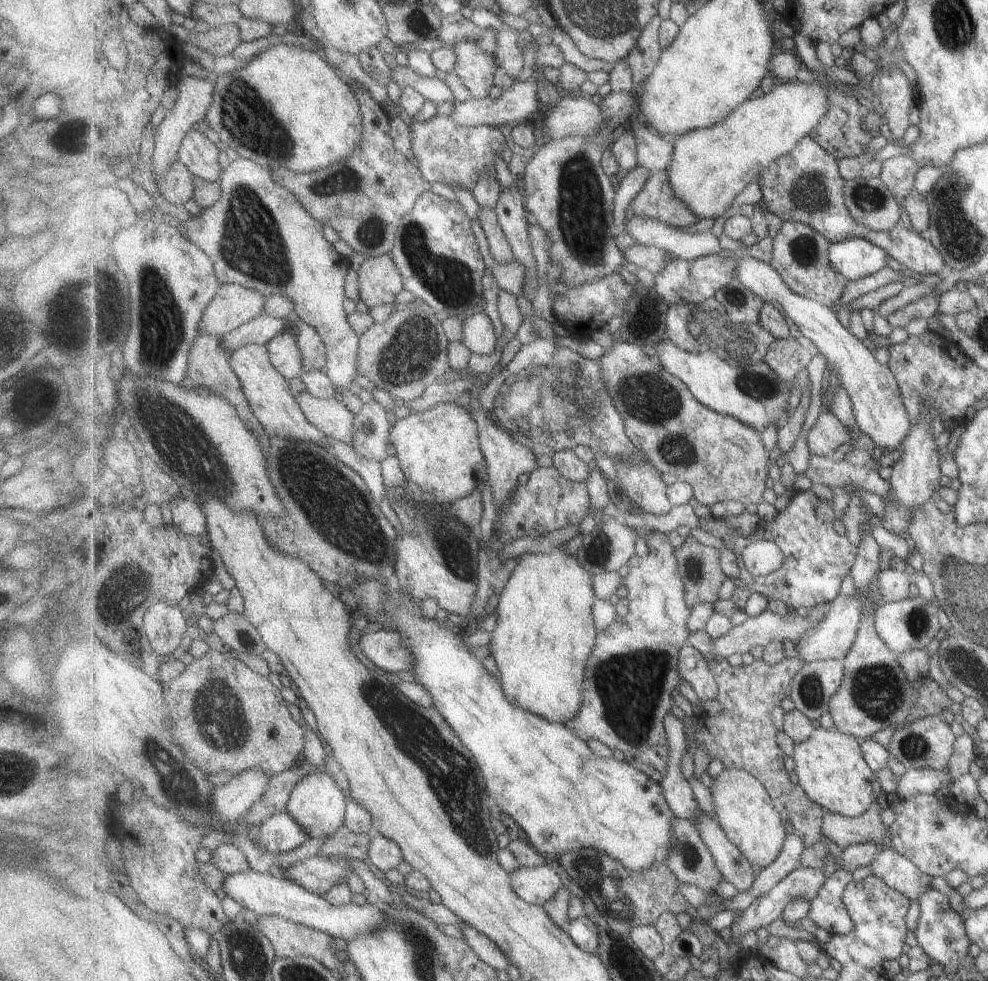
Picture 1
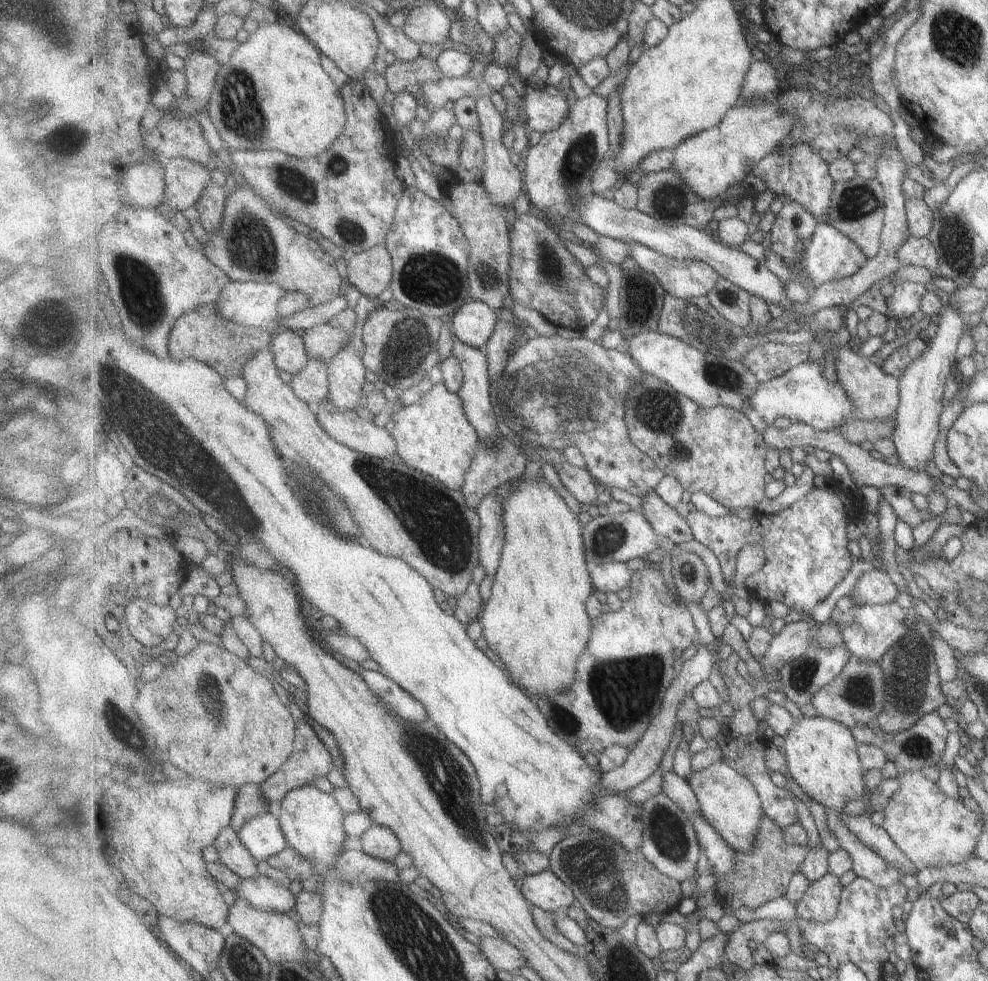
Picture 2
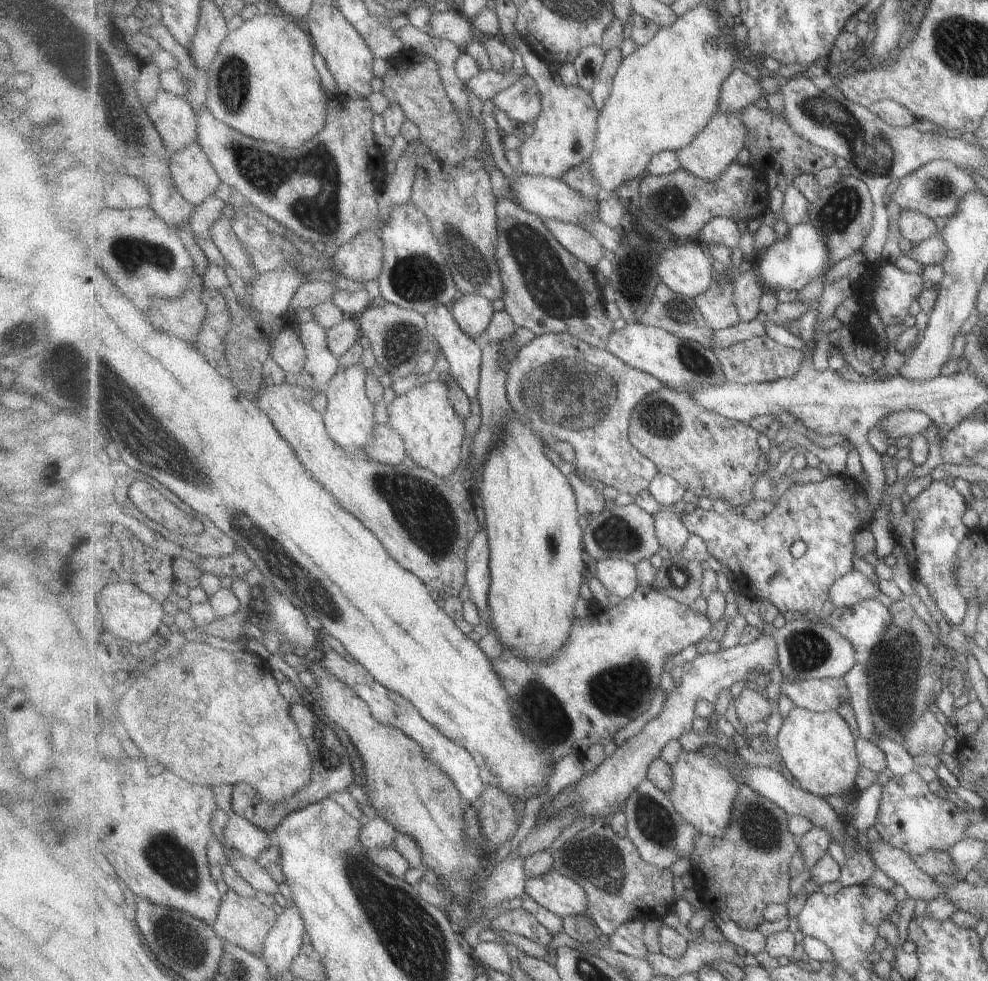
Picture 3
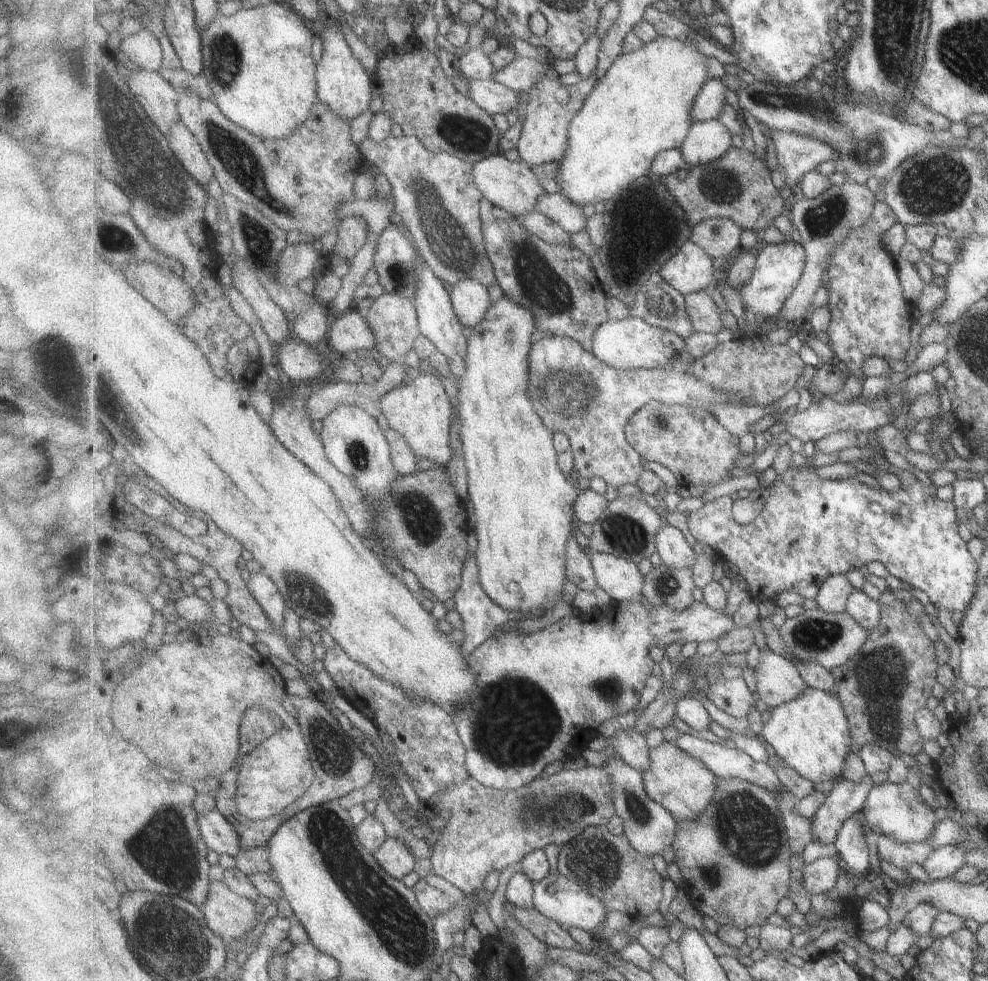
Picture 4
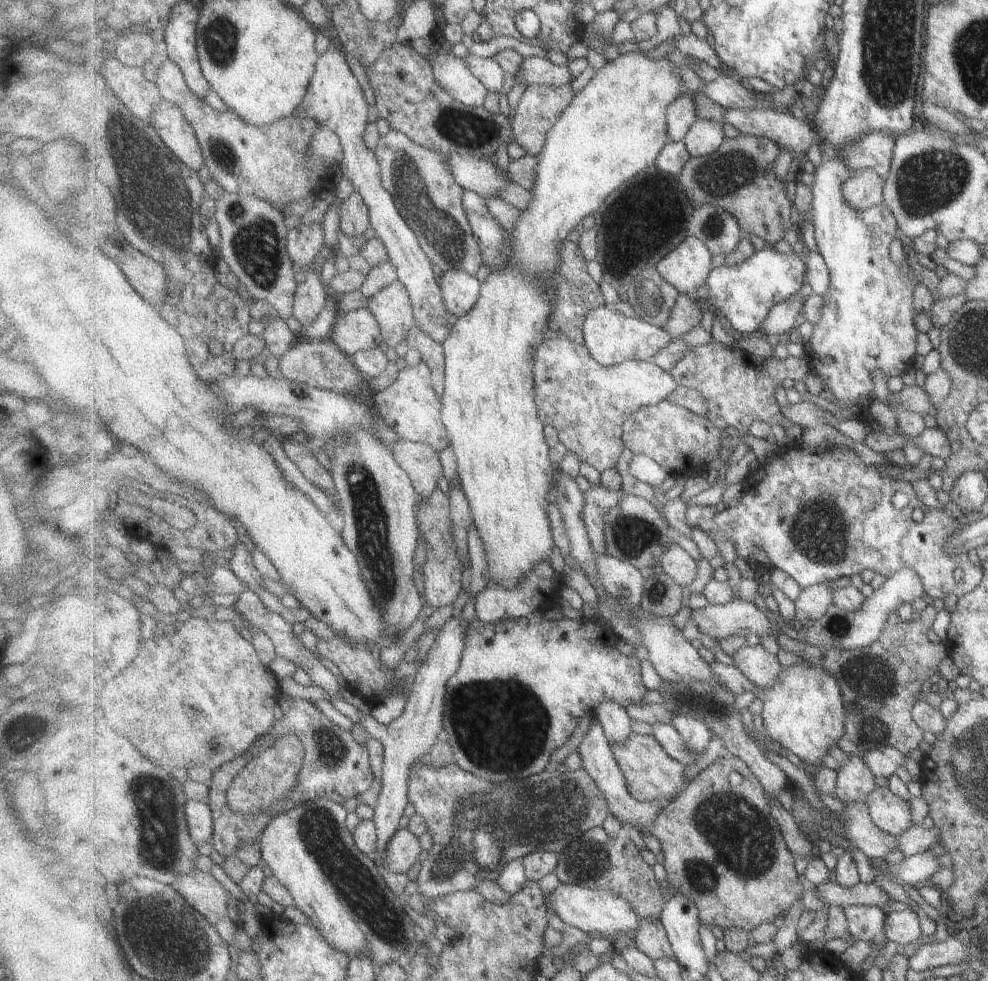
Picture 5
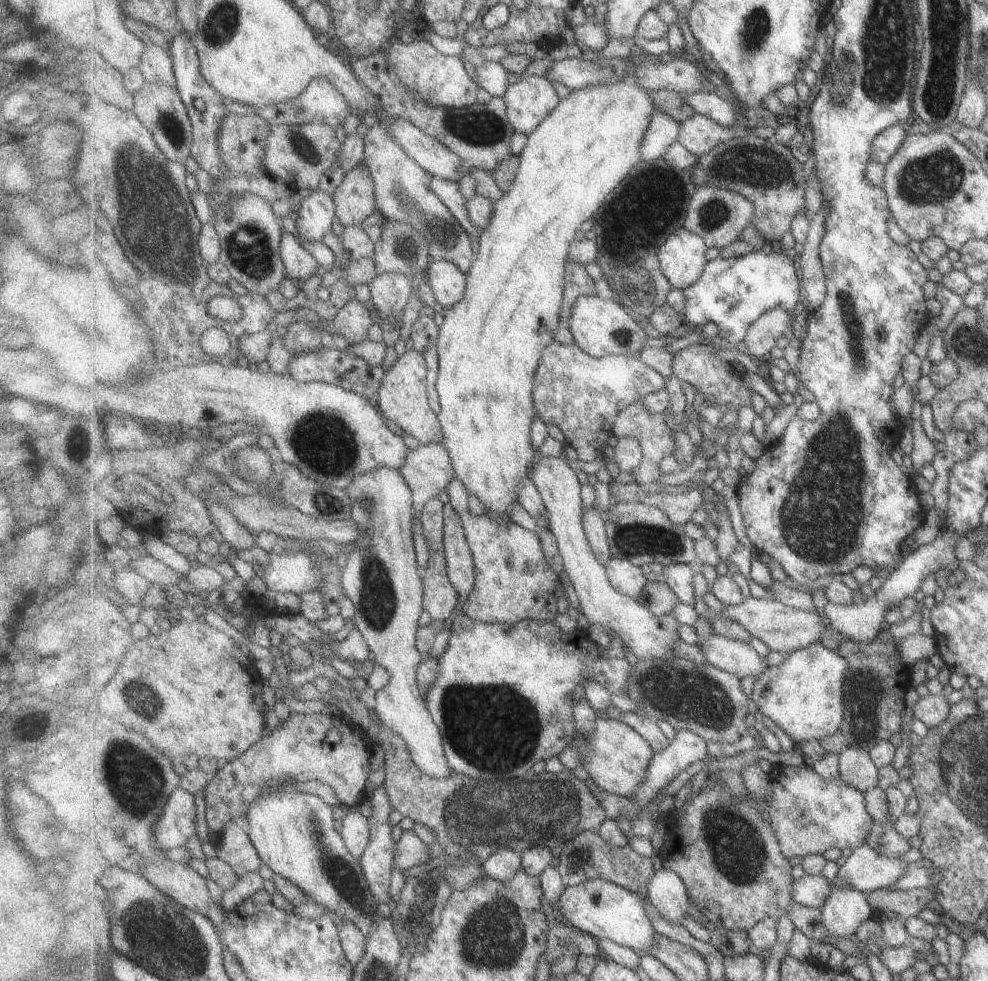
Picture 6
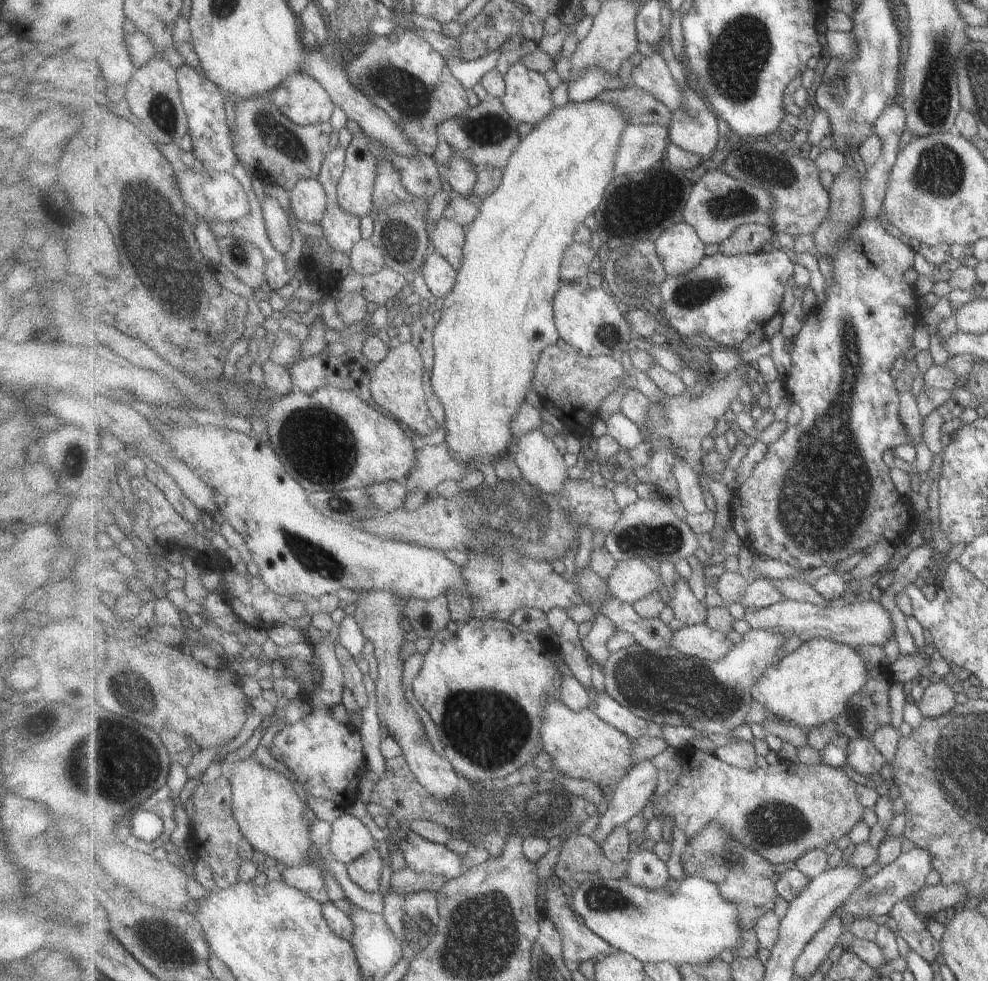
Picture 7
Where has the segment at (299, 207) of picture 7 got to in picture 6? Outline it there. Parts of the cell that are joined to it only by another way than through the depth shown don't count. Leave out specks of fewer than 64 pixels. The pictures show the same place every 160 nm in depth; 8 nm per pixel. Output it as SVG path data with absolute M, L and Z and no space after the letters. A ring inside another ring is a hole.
M319 188L305 191L306 196L300 203L300 218L297 221L297 240L305 243L322 241L331 233L331 226L337 222L334 196Z

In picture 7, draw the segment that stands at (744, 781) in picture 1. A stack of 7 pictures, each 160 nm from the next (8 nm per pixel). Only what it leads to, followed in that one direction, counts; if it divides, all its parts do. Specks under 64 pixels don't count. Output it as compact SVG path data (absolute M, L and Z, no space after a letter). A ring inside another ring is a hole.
M551 701L544 710L540 731L544 751L551 754L554 769L568 777L616 788L635 768L632 738L605 722L591 708L574 711L562 701Z

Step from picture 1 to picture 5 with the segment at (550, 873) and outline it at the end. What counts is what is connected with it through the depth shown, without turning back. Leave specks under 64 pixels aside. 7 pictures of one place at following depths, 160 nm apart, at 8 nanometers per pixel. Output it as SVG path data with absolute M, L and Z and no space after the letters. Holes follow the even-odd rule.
M560 883L559 886L546 896L546 904L554 910L563 923L570 927L579 928L590 936L615 936L633 931L634 934L640 923L640 916L634 911L627 899L620 897L607 889L592 889L589 887Z

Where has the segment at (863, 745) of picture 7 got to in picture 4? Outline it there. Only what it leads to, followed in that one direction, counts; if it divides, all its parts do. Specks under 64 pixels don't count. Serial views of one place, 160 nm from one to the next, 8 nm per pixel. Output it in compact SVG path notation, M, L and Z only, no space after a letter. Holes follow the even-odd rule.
M869 774L858 783L845 778L840 778L834 783L825 804L819 808L812 820L814 840L823 844L833 844L845 821L863 810L873 787Z

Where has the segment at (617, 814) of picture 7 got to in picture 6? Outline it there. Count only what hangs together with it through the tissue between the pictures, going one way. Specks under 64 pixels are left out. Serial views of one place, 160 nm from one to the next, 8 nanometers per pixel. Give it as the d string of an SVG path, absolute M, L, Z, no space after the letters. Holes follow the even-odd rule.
M679 730L677 736L662 752L655 752L651 764L647 766L645 778L639 782L635 794L631 796L641 808L647 807L671 780L675 780L691 764L709 757L707 740L690 732Z

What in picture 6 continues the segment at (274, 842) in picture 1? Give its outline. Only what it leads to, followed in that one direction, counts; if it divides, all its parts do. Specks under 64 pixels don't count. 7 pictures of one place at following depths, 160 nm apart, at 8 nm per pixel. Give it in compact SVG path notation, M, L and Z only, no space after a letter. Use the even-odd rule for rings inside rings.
M178 787L173 795L165 804L163 815L159 817L159 821L155 826L155 839L158 847L163 850L173 849L177 847L185 847L189 842L189 838L193 838L197 834L197 806L195 806L195 796Z

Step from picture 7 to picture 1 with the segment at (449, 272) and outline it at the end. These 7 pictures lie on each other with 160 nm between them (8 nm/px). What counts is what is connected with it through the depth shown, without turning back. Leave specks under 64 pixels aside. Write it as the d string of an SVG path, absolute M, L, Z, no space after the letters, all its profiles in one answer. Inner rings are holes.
M484 310L464 316L463 338L461 341L475 354L487 356L497 348L497 334L491 318Z

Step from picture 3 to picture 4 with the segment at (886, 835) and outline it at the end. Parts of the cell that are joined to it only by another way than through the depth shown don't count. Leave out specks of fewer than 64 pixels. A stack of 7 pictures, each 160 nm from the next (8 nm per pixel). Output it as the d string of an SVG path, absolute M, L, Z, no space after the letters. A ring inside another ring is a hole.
M885 781L874 785L863 808L865 822L873 832L887 835L900 843L925 843L939 824L935 817L935 809L930 807L921 796L920 789L911 784Z

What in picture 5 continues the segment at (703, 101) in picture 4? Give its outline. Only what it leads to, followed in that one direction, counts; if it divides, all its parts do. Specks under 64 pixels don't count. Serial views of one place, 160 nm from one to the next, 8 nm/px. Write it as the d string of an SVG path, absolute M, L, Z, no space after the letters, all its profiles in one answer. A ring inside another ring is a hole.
M685 94L684 97L677 98L672 106L667 110L667 134L669 140L684 141L689 128L697 122L697 104L693 94Z

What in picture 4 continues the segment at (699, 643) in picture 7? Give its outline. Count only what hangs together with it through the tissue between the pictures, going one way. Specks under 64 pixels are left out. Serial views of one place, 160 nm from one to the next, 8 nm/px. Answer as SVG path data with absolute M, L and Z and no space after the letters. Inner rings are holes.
M771 650L760 653L755 675L759 699L771 708L800 697L810 687L791 659Z

